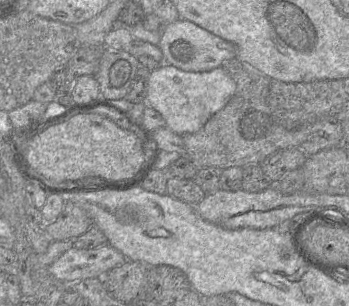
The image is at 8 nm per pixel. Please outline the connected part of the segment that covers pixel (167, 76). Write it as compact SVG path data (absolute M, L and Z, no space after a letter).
M164 63L150 72L146 102L161 115L165 127L182 136L200 131L229 102L235 91L236 82L224 67L206 72L187 72Z

